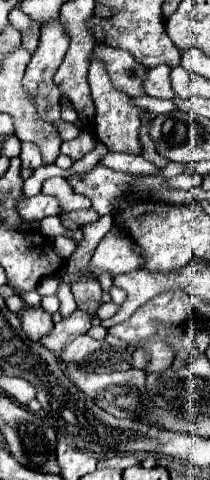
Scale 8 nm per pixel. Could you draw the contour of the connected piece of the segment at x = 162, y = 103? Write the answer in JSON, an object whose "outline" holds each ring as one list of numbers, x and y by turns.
{"outline":[[142,96,142,98,134,98,134,102,138,106,142,106,142,110,148,110,152,114,164,114,164,112,174,112,178,110,174,100,160,100,160,98,150,98,150,96]]}

